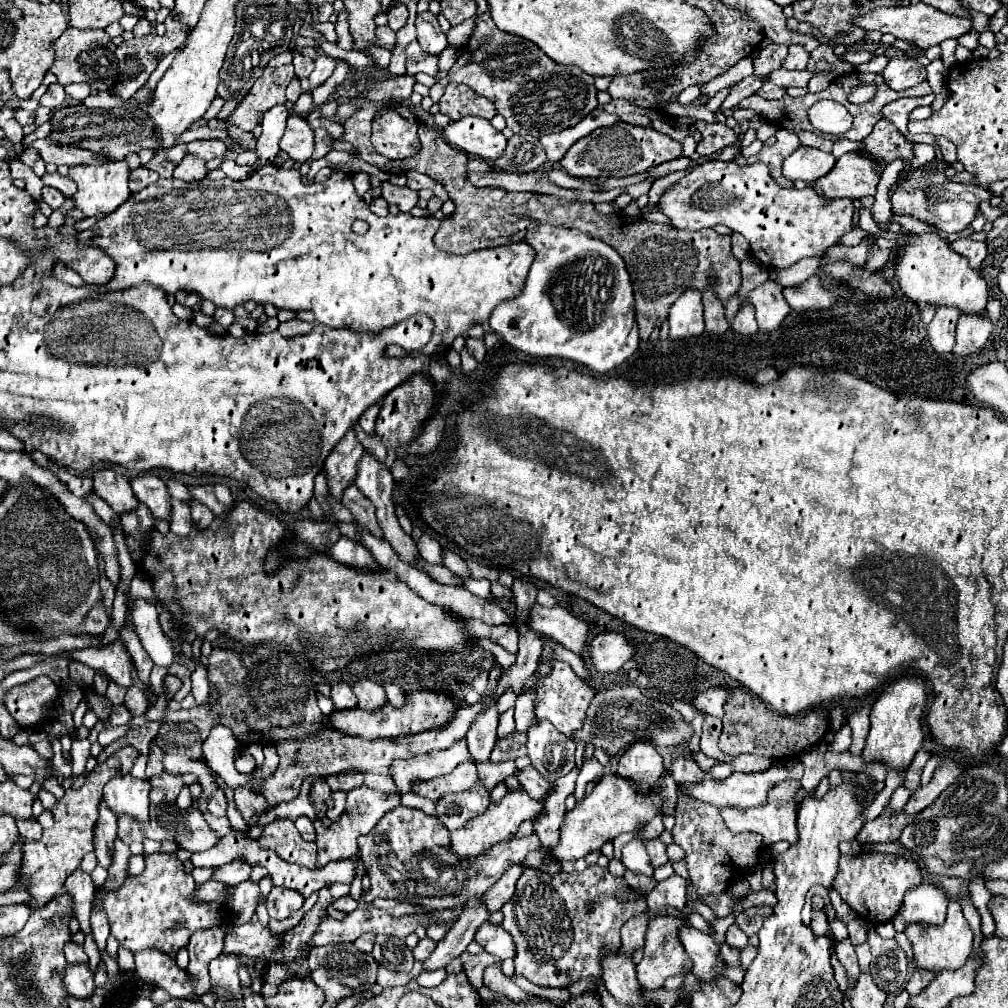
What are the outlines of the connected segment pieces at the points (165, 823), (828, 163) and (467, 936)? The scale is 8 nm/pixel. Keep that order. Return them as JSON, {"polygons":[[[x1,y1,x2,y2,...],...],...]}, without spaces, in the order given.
{"polygons":[[[166,803,166,805,152,805,150,807,150,823,148,825,140,825,136,823,132,817,118,817,118,837,130,845,132,841,144,841,144,839,156,839,156,841,164,841,164,839,170,839,170,841,176,841,180,849,186,849,186,851,192,851,192,853,198,853,198,851,206,851,210,849,220,837,208,827,204,815,194,809,194,807,188,807,188,809,180,809,176,807,174,803]],[[798,147,792,155,788,155,784,159,782,165,782,175,790,181,818,181,820,177,824,177,832,167,834,167,836,159,830,153,824,153,820,149,812,149,812,147]],[[472,897,472,901,464,903,462,915,458,917,456,925,448,931,448,935,436,943,436,949,424,961,426,971,434,971,440,967,446,967,454,957,460,957,462,951,466,951,466,945,474,939,476,929,490,919,492,913,484,909,484,897]]]}

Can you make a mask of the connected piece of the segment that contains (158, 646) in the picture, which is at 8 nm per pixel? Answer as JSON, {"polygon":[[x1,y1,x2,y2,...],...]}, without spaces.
{"polygon":[[138,599,134,603,128,603,128,607,132,609,130,619,136,627,136,633,140,637,142,647,146,649,146,653,152,657,152,661,156,665,168,667,174,661,174,649,170,639,162,633,160,625,158,625,158,613,156,607,144,599]]}

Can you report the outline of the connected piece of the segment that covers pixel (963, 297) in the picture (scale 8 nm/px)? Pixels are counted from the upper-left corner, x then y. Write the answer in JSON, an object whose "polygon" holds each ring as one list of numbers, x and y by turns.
{"polygon":[[936,231,906,233,906,245,900,245,894,259,894,273,902,291,912,301,930,303,934,307,948,305,966,313,984,313,988,303,988,287,982,275,968,265,966,257,960,257,950,243]]}

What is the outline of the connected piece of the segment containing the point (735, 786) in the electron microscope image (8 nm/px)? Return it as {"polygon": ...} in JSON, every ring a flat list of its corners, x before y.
{"polygon":[[774,765,766,771,758,773,732,773,724,781,714,781,708,773,702,783,698,785,684,785,688,795,716,805,716,807,734,807,734,809,748,809,762,805,768,797,768,791,778,785,780,781,788,779,788,769,782,765]]}

